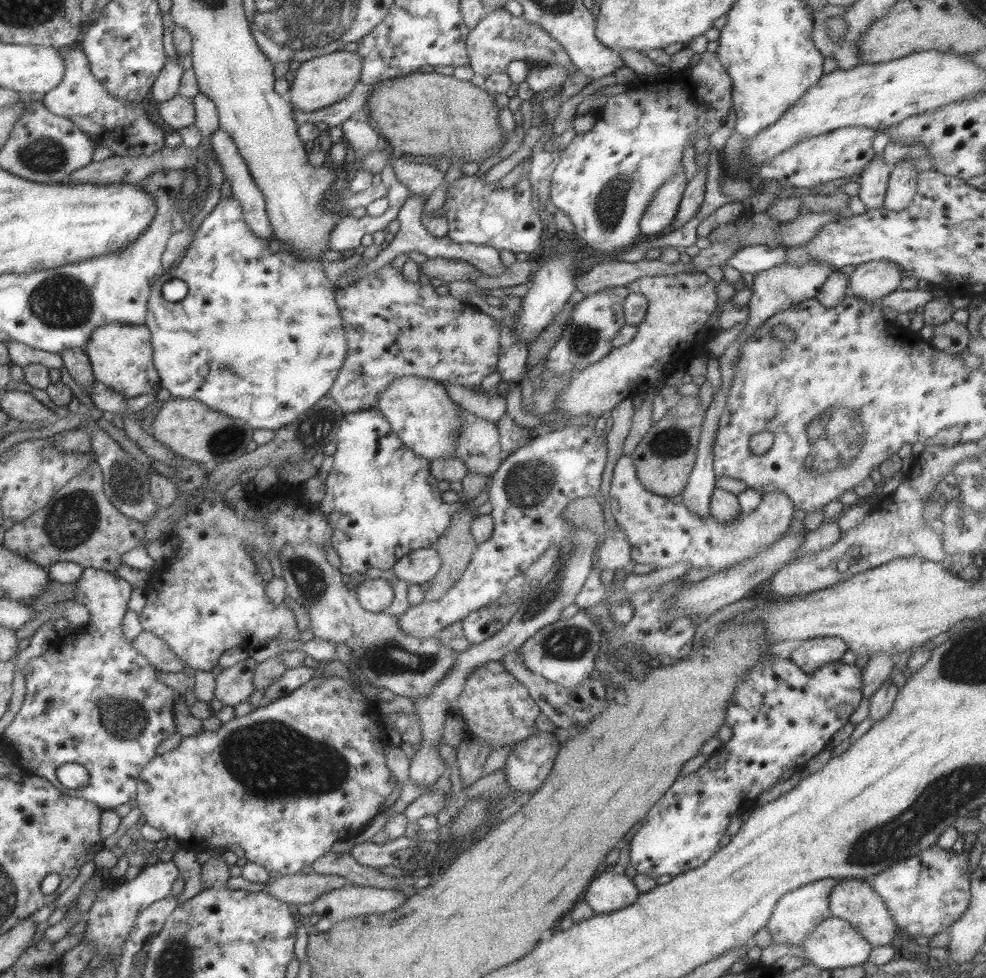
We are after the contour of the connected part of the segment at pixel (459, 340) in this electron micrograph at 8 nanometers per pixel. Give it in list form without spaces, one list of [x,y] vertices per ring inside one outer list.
[[[391,262],[363,275],[347,287],[336,288],[335,302],[343,320],[347,356],[327,396],[335,400],[344,413],[375,407],[387,384],[403,376],[421,376],[431,378],[441,385],[458,384],[463,388],[477,388],[481,391],[479,384],[483,377],[497,368],[501,321],[478,311],[462,299],[449,294],[437,295],[435,287],[430,283],[421,286],[406,280],[401,269],[391,266]]]

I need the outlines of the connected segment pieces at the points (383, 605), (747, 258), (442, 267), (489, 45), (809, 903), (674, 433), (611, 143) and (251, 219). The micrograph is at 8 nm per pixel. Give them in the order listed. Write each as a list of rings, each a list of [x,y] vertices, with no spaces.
[[[365,579],[356,590],[359,605],[369,612],[388,612],[394,599],[393,588],[387,579]]]
[[[747,245],[733,252],[733,256],[725,260],[723,264],[729,264],[740,273],[749,272],[754,275],[759,271],[781,264],[783,260],[785,260],[785,247],[783,245],[775,247]]]
[[[430,258],[423,263],[417,264],[417,271],[426,274],[428,278],[438,278],[443,282],[453,282],[461,278],[473,278],[479,276],[479,271],[469,265],[468,262],[446,258]]]
[[[504,8],[488,12],[469,29],[465,48],[471,70],[475,75],[484,78],[493,72],[506,72],[509,64],[523,63],[525,60],[533,60],[533,66],[551,67],[553,64],[559,64],[561,68],[565,68],[566,79],[575,72],[575,65],[569,61],[569,55],[551,35],[543,31],[537,23],[527,21],[521,16],[512,16]]]
[[[834,878],[814,880],[780,896],[765,924],[772,942],[797,947],[805,935],[811,933],[822,920],[831,915],[828,896],[837,882],[839,879]]]
[[[698,394],[679,396],[668,404],[664,415],[652,423],[647,434],[635,446],[630,457],[635,465],[635,477],[647,490],[664,497],[682,492],[697,456],[703,407]]]
[[[707,51],[702,52],[696,65],[689,67],[682,72],[676,72],[676,75],[672,76],[669,82],[669,92],[657,92],[657,89],[649,89],[643,84],[637,86],[637,88],[628,89],[626,92],[620,93],[619,95],[612,95],[609,96],[609,98],[607,97],[605,105],[595,114],[596,122],[593,128],[588,132],[576,134],[569,142],[569,145],[559,151],[560,160],[554,168],[550,178],[550,201],[554,204],[557,210],[567,216],[568,220],[574,227],[575,236],[581,238],[589,248],[593,248],[593,250],[599,252],[599,254],[613,254],[613,252],[628,250],[634,246],[631,240],[639,236],[639,222],[645,211],[645,207],[647,207],[647,203],[651,201],[651,197],[655,195],[655,189],[675,173],[677,164],[681,164],[680,159],[683,147],[689,142],[694,144],[695,137],[698,133],[709,137],[711,133],[715,132],[715,129],[724,126],[727,111],[729,111],[729,108],[732,106],[732,82],[727,75],[727,71],[725,71],[725,68],[723,68],[719,59],[717,59],[716,53],[710,53]]]
[[[217,129],[213,134],[211,134],[211,147],[214,154],[216,155],[216,160],[221,166],[222,174],[229,180],[230,194],[241,204],[242,208],[242,218],[245,225],[250,229],[250,232],[263,238],[265,240],[272,240],[274,234],[270,228],[270,223],[267,219],[267,214],[265,211],[265,204],[263,193],[257,188],[255,182],[251,178],[251,173],[243,161],[243,158],[239,155],[238,149],[235,144],[231,141],[231,136],[224,132],[222,129]]]

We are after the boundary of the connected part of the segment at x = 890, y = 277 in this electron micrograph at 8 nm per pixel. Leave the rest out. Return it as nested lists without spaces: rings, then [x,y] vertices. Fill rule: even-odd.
[[[870,260],[856,265],[848,275],[848,294],[878,304],[883,296],[898,288],[901,277],[902,271],[897,264],[889,260]]]

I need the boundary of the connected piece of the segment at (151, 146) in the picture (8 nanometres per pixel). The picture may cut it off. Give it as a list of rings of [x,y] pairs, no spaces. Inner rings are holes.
[[[77,43],[62,59],[63,79],[40,100],[48,112],[69,120],[89,135],[92,144],[107,147],[113,153],[112,156],[151,157],[164,147],[162,130],[145,116],[141,102],[132,100],[130,104],[122,104],[122,100],[117,100],[106,92],[91,75],[88,60]]]

